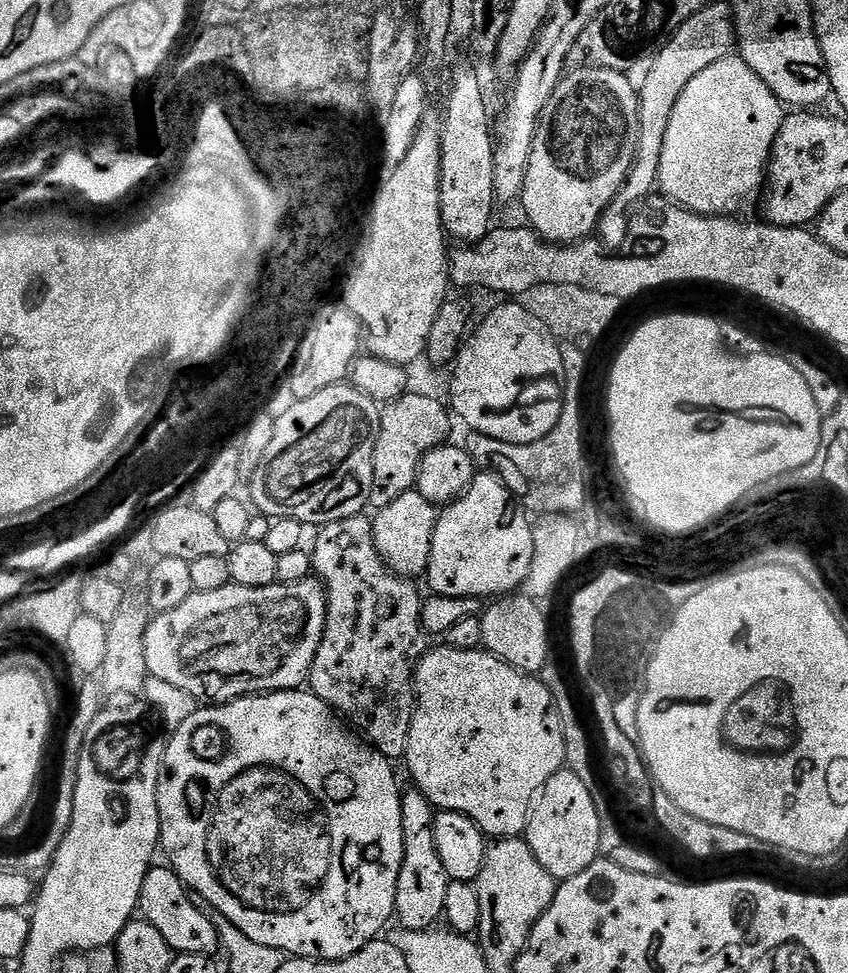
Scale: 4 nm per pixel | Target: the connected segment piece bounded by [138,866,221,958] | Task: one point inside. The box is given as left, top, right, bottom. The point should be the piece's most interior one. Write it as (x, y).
(165, 903)

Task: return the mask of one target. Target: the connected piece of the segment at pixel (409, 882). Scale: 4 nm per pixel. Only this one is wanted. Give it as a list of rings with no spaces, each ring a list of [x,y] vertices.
[[[415,790],[405,791],[401,795],[402,802],[402,842],[404,857],[402,870],[398,874],[398,890],[396,891],[395,919],[400,919],[399,927],[406,932],[426,932],[441,923],[446,906],[446,890],[449,886],[446,866],[442,866],[442,858],[438,858],[438,850],[434,846],[434,818],[436,812],[430,801]]]

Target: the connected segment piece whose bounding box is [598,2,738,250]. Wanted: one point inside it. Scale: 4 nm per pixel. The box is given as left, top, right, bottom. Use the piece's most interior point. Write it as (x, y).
(710, 36)

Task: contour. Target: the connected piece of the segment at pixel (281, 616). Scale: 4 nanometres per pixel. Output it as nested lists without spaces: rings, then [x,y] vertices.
[[[309,578],[293,584],[275,583],[269,588],[251,588],[231,583],[222,590],[193,590],[190,598],[174,610],[151,617],[145,630],[147,675],[161,679],[209,705],[229,704],[240,696],[296,690],[307,681],[314,654],[322,642],[326,618],[324,586]]]

